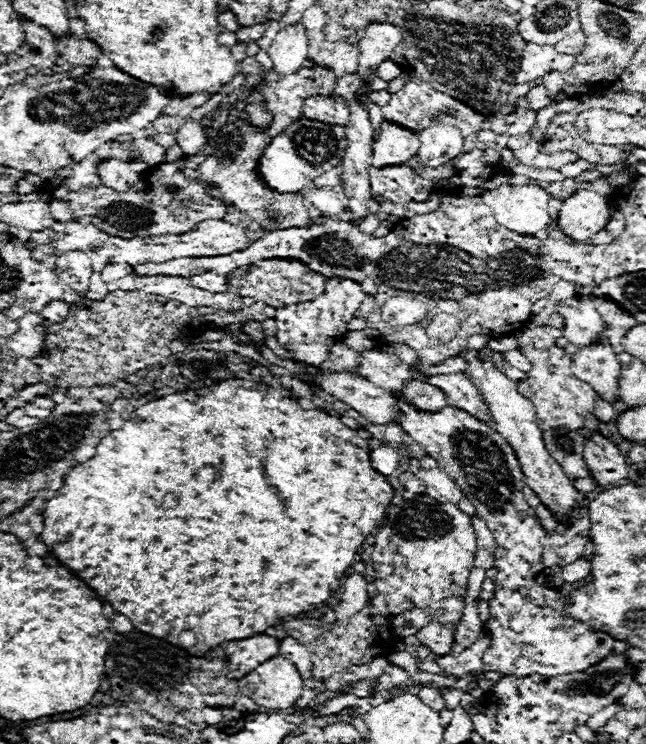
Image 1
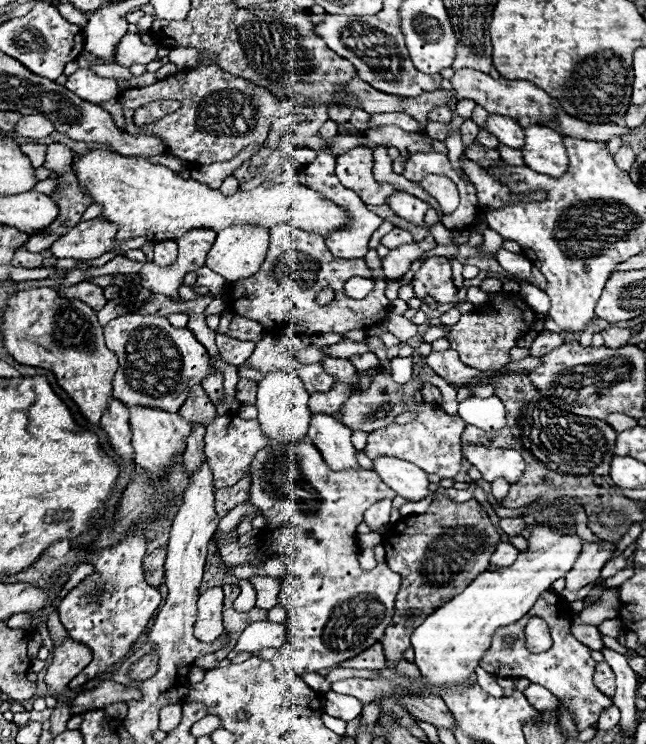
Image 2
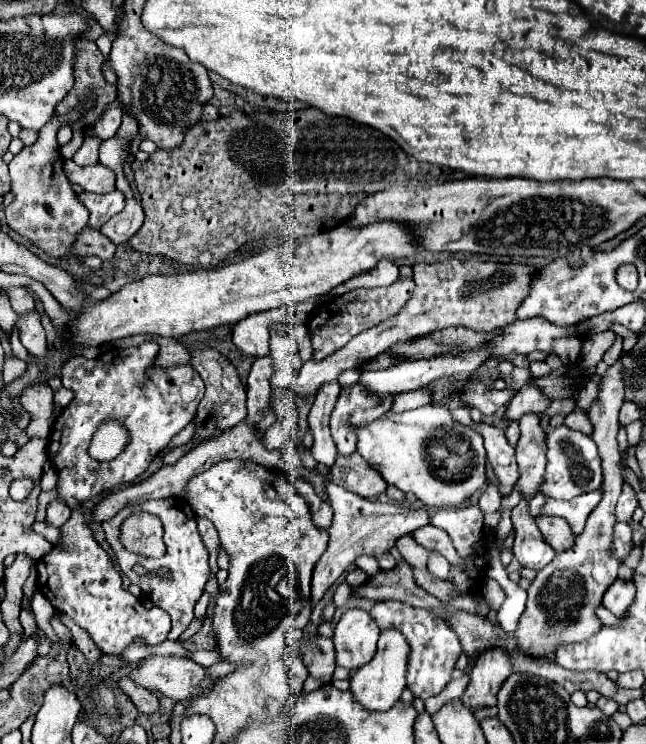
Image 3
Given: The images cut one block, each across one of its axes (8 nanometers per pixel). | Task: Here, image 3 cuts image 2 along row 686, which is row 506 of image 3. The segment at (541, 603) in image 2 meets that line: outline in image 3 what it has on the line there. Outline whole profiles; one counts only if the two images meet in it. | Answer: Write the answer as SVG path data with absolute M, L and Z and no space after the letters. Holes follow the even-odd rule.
M600 490L588 492L588 494L584 494L584 496L576 496L576 498L572 498L570 502L548 498L542 514L566 518L572 532L574 532L574 536L578 536L578 534L582 534L584 524L586 524L586 518L588 518L590 512L598 506L600 498L602 498L602 492L600 492Z

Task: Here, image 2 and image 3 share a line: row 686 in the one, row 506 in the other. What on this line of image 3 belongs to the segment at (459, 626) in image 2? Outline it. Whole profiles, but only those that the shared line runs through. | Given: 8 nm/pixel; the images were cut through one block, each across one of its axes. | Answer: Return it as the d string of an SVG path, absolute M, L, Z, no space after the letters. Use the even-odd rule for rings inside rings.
M422 406L416 410L408 410L408 412L386 412L384 416L380 416L378 420L372 420L364 426L356 428L356 446L360 456L382 474L382 478L388 484L394 484L396 488L400 488L402 492L412 492L416 494L416 498L424 504L424 506L436 506L436 508L444 508L444 506L458 506L462 502L466 502L474 492L482 490L486 484L486 450L484 448L483 438L480 434L452 422L452 416L448 412L446 406ZM436 428L446 428L446 430L456 430L458 434L469 441L470 446L474 448L476 454L476 465L472 474L460 482L446 482L440 480L428 462L428 454L424 452L424 448L428 446L428 436L436 434Z

